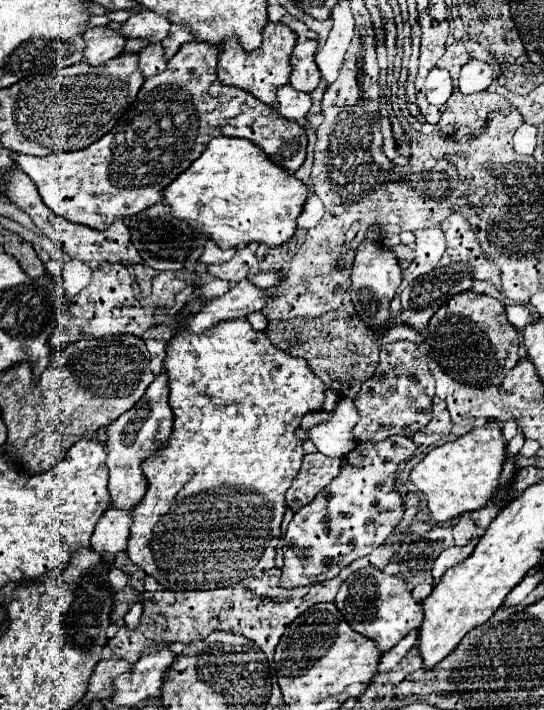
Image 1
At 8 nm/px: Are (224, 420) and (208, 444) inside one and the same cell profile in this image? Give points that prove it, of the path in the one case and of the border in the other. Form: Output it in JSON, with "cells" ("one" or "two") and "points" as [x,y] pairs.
{"cells":"one","points":[[220,438]]}

